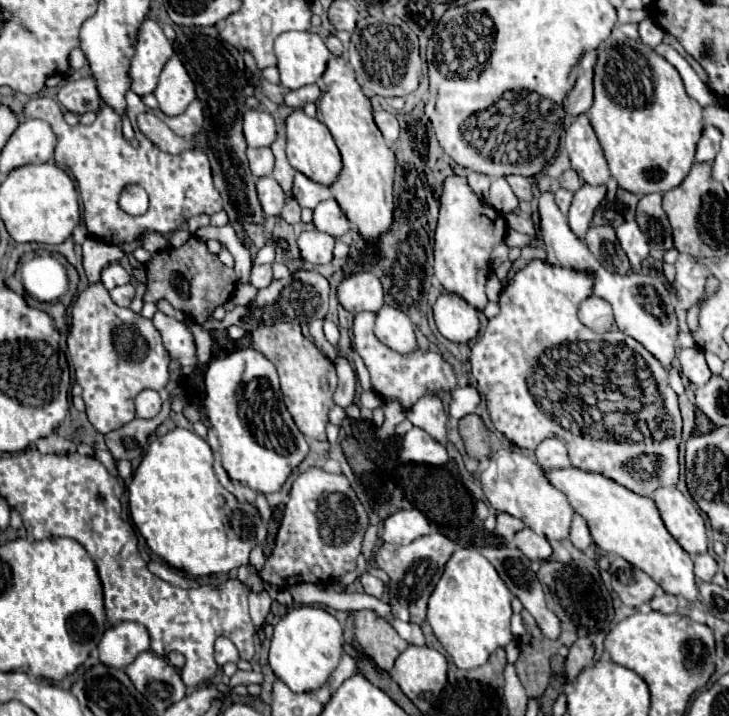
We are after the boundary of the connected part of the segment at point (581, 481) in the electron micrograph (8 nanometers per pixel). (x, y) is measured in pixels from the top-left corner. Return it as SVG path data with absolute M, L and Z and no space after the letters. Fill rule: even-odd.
M575 467L553 469L547 473L547 479L553 487L567 495L571 507L587 521L593 541L603 551L615 553L633 563L633 567L645 571L665 593L683 597L687 603L695 603L699 599L693 561L673 539L673 535L669 535L653 499L637 495L599 473L581 471Z

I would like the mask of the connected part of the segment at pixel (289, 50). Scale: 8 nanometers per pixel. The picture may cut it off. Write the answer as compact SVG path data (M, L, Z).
M287 31L275 39L281 85L299 89L317 83L331 57L323 39L309 31Z

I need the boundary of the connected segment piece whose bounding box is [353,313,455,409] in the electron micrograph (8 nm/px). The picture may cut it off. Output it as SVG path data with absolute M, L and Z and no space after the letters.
M357 313L353 321L353 343L355 343L355 351L361 355L361 359L369 369L373 389L383 399L399 399L409 409L425 393L441 395L443 391L449 391L455 387L455 373L439 353L419 349L411 355L401 355L385 347L375 337L373 327L375 327L375 313Z

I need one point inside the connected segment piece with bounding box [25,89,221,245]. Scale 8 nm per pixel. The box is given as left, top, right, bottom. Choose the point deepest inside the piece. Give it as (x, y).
(179, 186)

